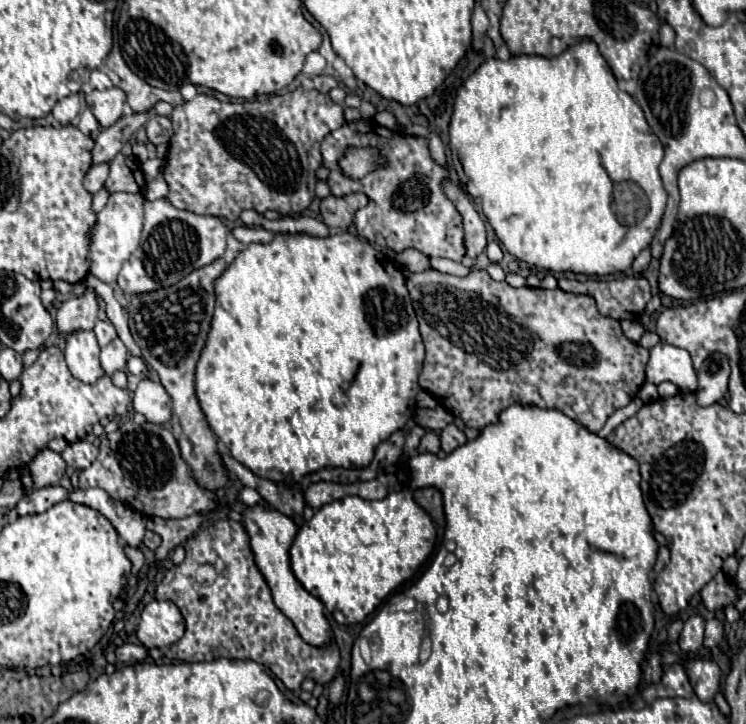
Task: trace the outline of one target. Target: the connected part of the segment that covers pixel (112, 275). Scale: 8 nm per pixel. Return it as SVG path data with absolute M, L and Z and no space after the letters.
M118 192L112 194L106 202L106 206L98 212L94 228L90 228L90 246L88 246L88 260L90 268L88 274L96 276L98 280L106 284L116 284L118 270L122 262L138 248L140 242L140 232L142 232L142 204L144 196L142 194L128 194L128 192Z

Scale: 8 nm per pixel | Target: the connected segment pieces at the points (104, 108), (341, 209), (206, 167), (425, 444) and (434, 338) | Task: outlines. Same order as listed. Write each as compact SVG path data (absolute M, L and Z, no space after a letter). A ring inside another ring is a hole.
M108 88L108 90L102 90L102 92L92 90L92 92L86 94L86 102L88 102L92 114L96 116L96 120L104 128L108 128L122 116L126 94L118 88Z
M346 194L342 198L328 196L320 204L320 214L328 228L346 230L354 224L354 212L368 202L364 194Z
M296 88L294 92L282 96L274 94L266 102L220 102L212 96L198 94L194 100L176 106L170 120L174 126L174 136L170 140L162 172L170 188L166 200L170 200L180 210L190 210L204 216L218 216L230 222L238 220L244 210L276 210L282 216L302 214L312 202L312 194L308 188L310 154L320 150L326 134L338 130L338 126L346 122L344 108L334 104L328 94L304 88ZM242 182L250 184L250 194L244 194L244 198Z
M428 430L428 432L424 434L420 446L418 446L418 452L432 452L432 454L438 454L438 450L440 450L440 438L438 438L436 432Z
M432 268L418 272L418 274L406 274L406 288L410 292L410 300L416 312L416 318L420 322L420 334L426 346L426 358L424 358L424 368L420 372L420 386L432 394L440 406L444 406L448 412L454 416L460 416L468 428L486 428L494 422L498 422L498 414L512 406L512 404L522 404L522 406L536 406L536 408L556 408L568 418L576 420L590 432L598 432L606 420L608 420L608 400L610 400L610 414L614 414L618 408L626 406L640 390L640 386L646 382L646 362L648 362L648 350L638 346L636 342L628 340L622 330L620 322L614 318L600 316L596 310L596 304L590 296L586 294L570 294L564 290L544 290L544 288L512 288L508 282L496 282L490 278L486 270L472 270L468 276L450 276L450 274L440 274Z

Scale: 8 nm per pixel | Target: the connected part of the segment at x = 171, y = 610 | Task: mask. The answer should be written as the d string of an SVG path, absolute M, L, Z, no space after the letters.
M152 600L142 610L136 634L146 648L168 648L182 638L184 618L174 602Z

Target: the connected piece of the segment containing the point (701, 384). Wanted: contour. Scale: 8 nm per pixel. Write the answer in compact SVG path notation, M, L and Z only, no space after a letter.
M722 354L706 358L702 368L698 370L696 402L700 406L712 406L716 402L722 402L728 392L728 374L730 366Z

